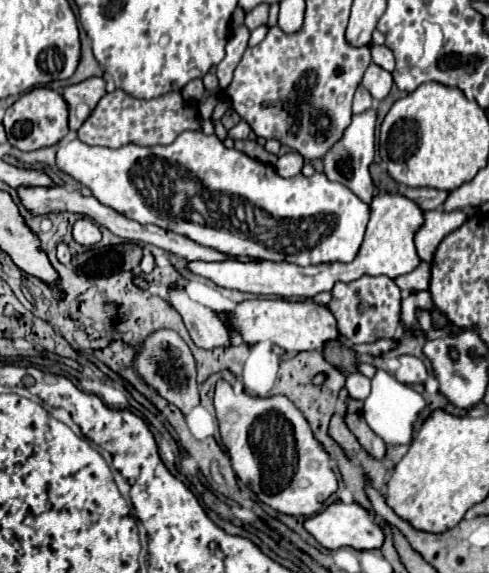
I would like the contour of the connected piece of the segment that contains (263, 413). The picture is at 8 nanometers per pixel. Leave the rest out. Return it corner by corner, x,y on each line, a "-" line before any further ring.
220,379
214,391
214,407
220,423
220,437
228,451
232,469
242,483
250,483
250,489
262,503
292,517
314,517
324,509
324,501
338,491
338,477
330,467
330,455
324,445
312,435
302,411
288,397
258,397
258,407
254,407
254,397
246,395
246,401
242,401
242,397
232,391
230,383

